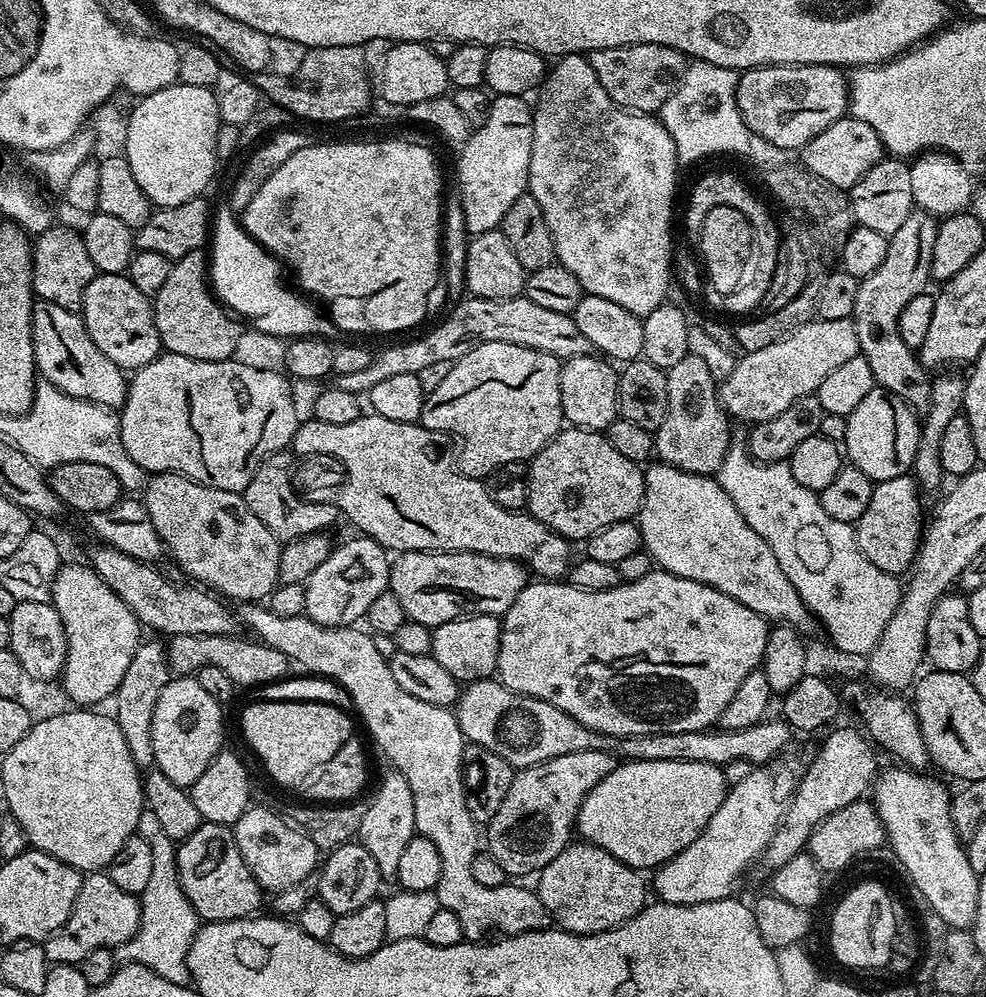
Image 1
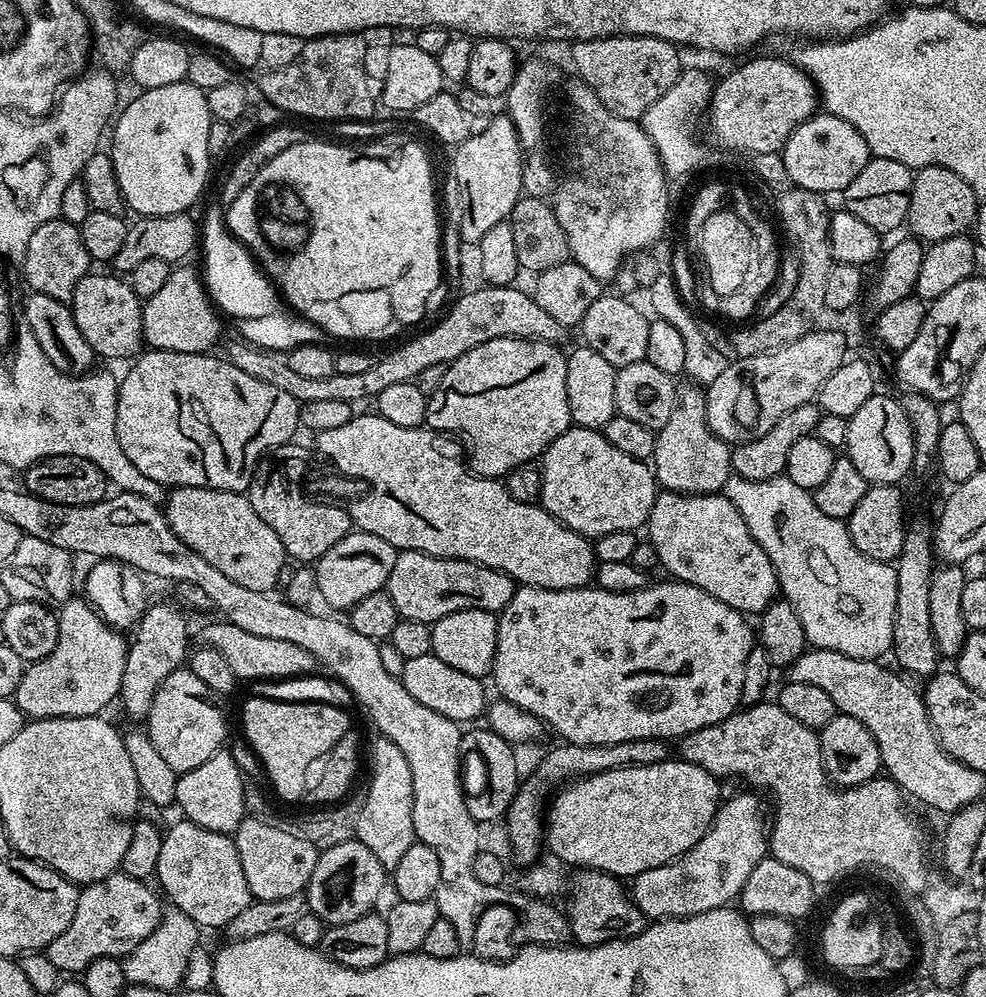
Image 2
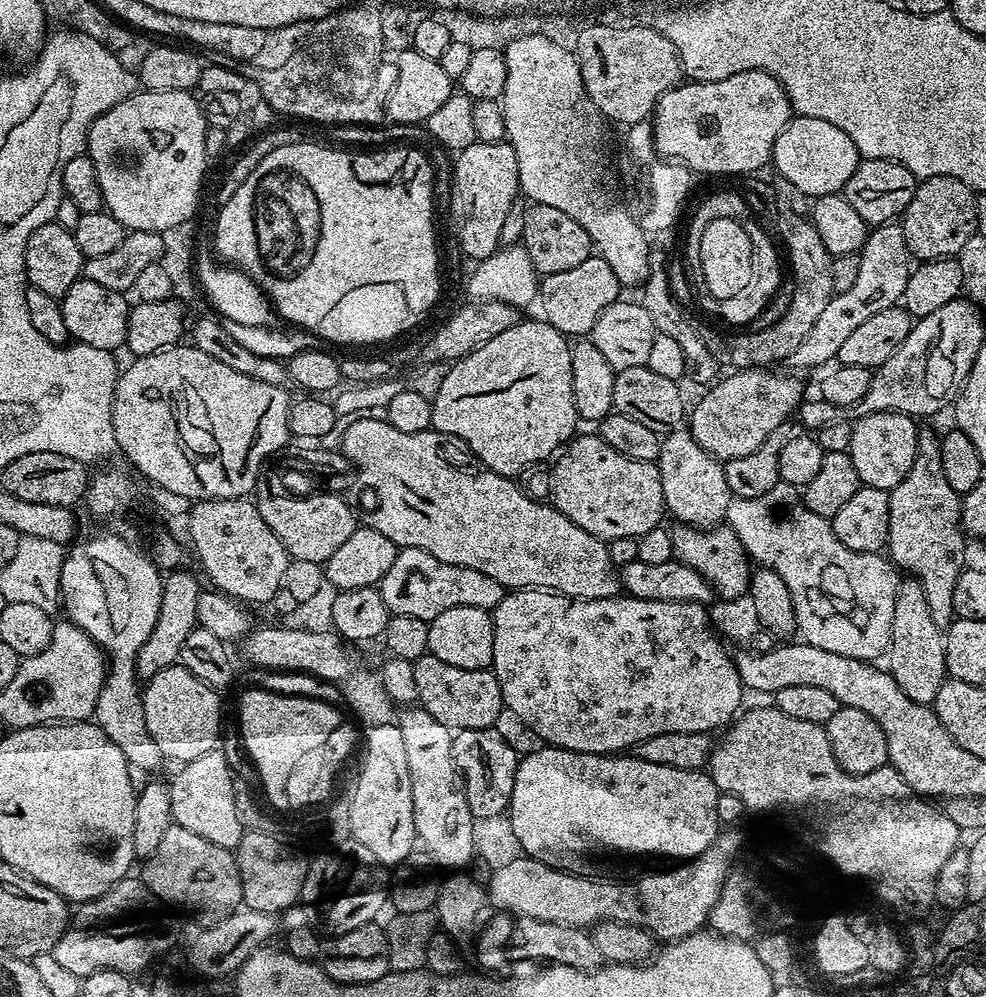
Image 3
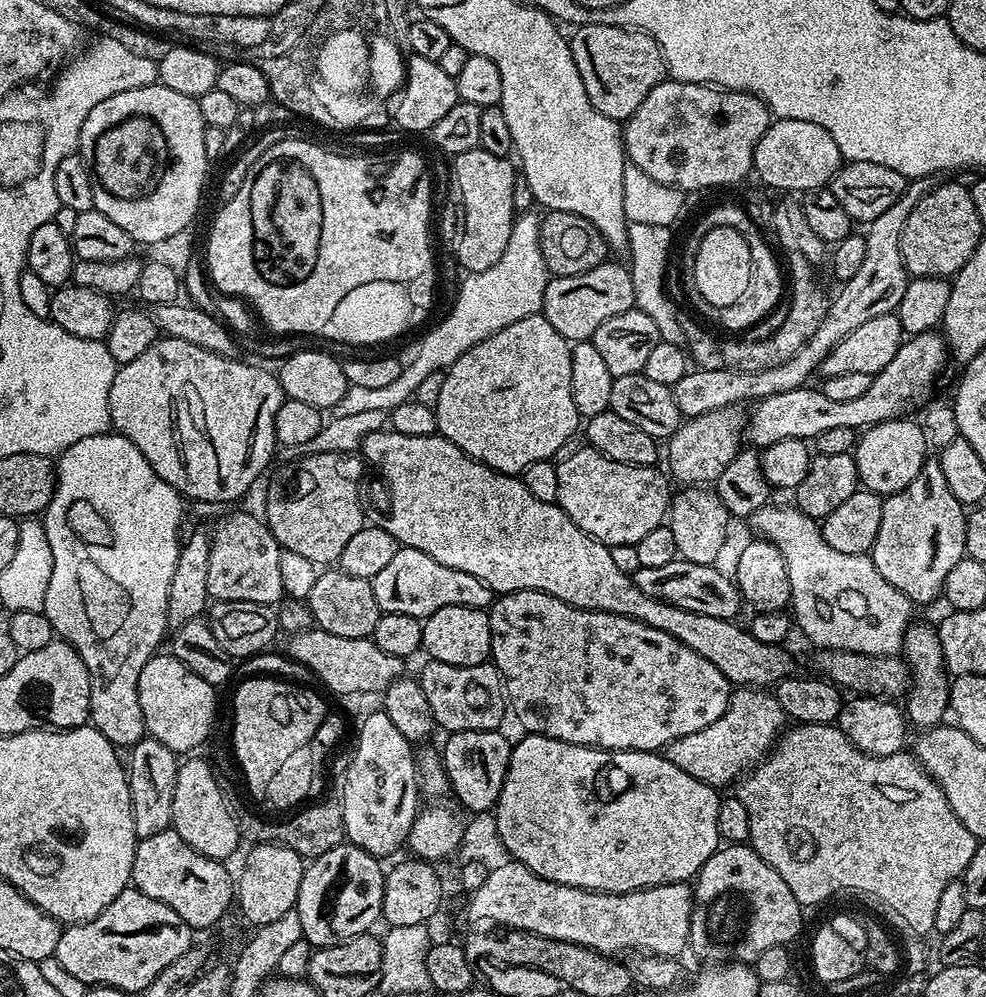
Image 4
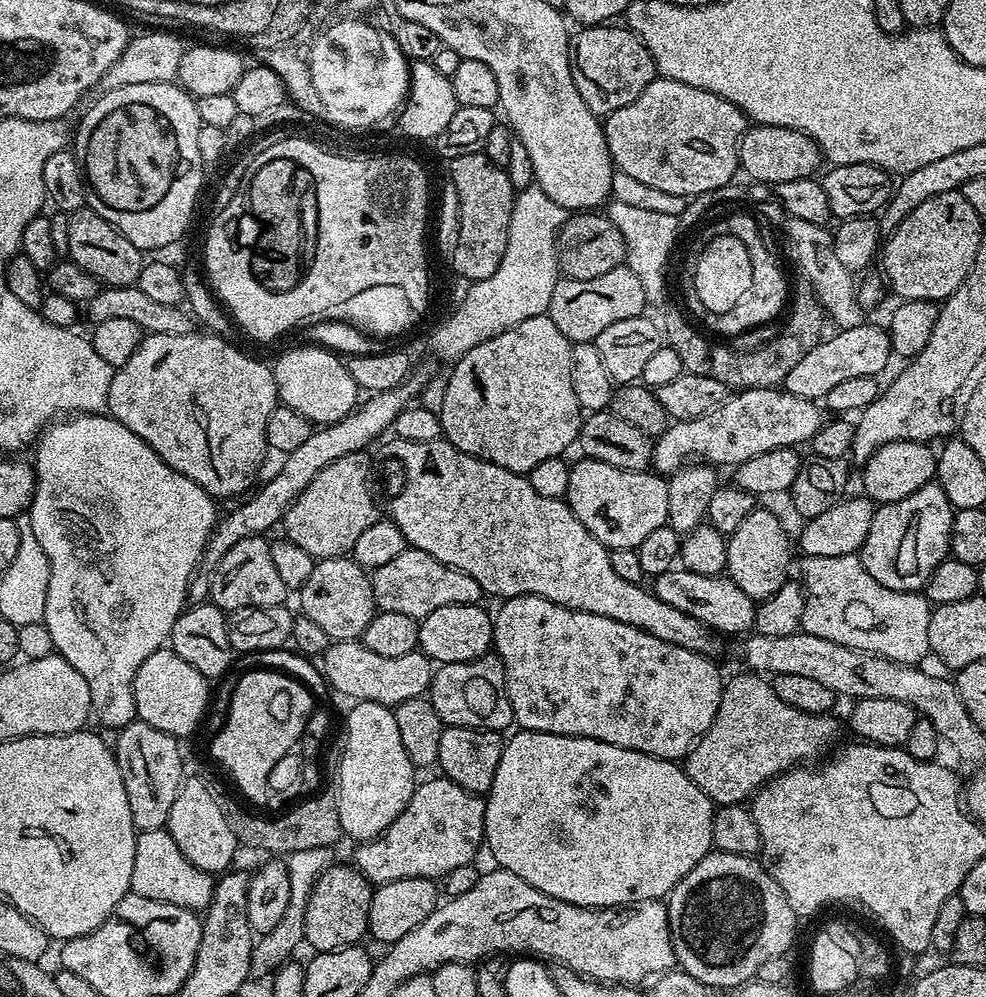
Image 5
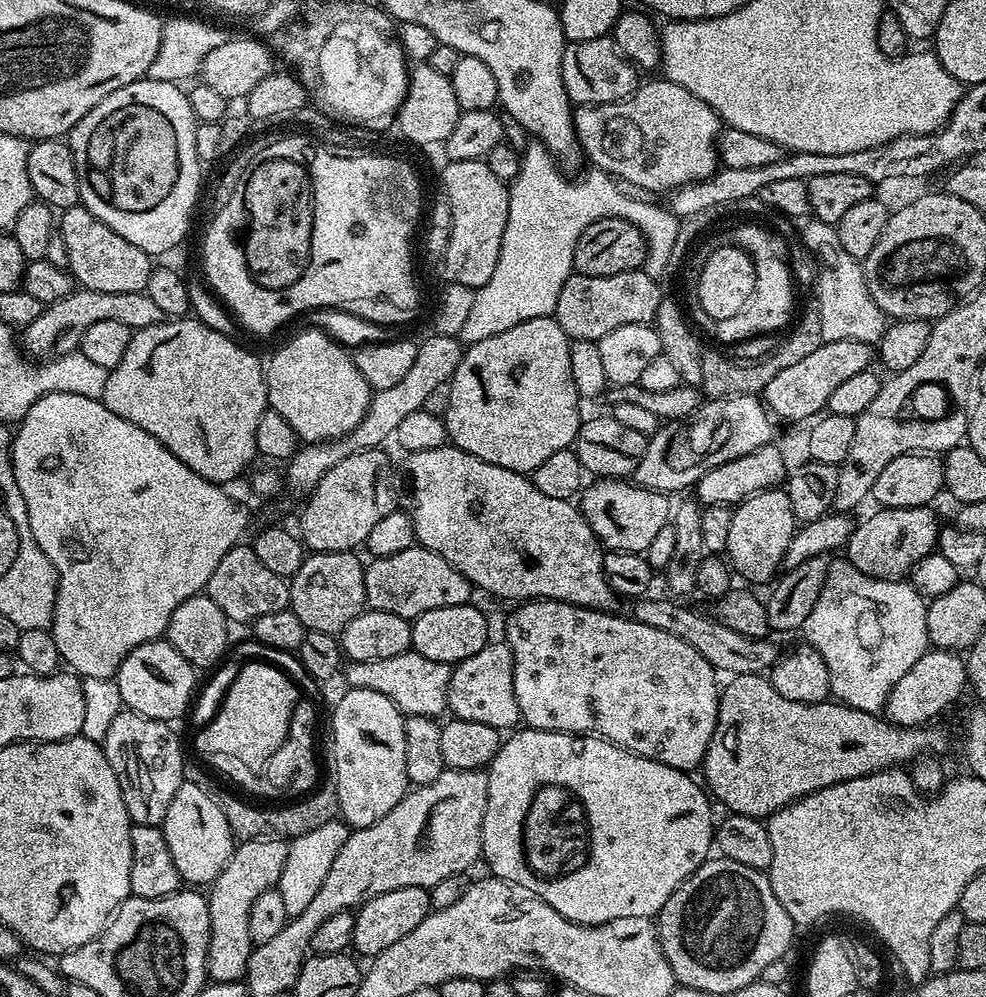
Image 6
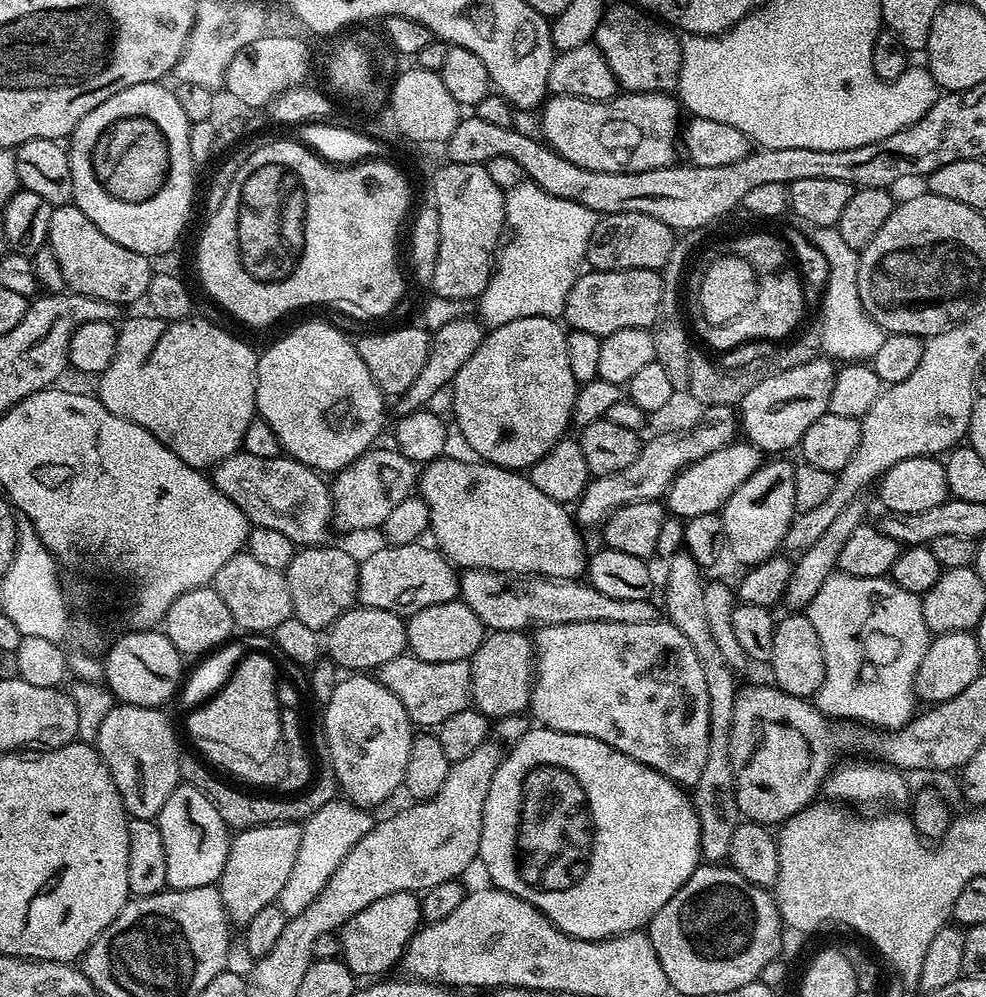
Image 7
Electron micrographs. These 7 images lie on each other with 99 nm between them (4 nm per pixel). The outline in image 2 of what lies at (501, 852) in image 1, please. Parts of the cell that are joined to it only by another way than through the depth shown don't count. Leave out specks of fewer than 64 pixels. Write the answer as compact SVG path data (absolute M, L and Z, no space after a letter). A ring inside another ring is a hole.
M631 740L617 744L569 744L560 742L557 745L557 748L550 749L541 758L536 773L529 780L527 777L517 788L516 796L508 807L506 817L508 848L520 866L531 866L541 859L540 848L542 852L546 844L546 805L557 786L563 785L565 782L575 781L577 778L592 776L596 772L605 772L611 768L650 766L667 760L670 756L669 745L662 740Z

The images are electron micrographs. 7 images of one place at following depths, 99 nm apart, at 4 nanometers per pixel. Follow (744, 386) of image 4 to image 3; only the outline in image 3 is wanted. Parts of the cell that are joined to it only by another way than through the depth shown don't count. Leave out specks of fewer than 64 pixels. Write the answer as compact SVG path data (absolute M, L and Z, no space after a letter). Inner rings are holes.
M903 223L875 225L869 231L858 255L858 275L850 285L850 290L842 290L833 295L826 310L822 310L821 316L818 317L818 322L814 322L810 334L806 334L806 338L798 345L798 350L788 356L787 367L823 369L831 365L836 360L838 350L842 350L846 338L852 331L858 330L862 322L874 318L874 314L880 313L881 310L897 307L903 301L910 271L910 253L904 241Z

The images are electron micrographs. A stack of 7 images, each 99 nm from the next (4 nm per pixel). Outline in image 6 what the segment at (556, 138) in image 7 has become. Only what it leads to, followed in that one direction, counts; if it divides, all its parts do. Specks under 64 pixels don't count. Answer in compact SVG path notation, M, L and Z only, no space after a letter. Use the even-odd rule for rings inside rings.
M657 78L657 80L650 81L649 84L641 83L627 100L622 100L619 104L597 104L595 106L577 107L574 112L574 119L576 121L576 139L580 141L581 153L585 157L588 155L589 161L587 163L601 168L602 171L607 172L617 181L631 184L633 189L640 190L640 188L645 188L648 192L665 192L665 194L668 194L687 184L710 178L718 170L718 141L722 131L720 117L716 115L713 108L706 106L706 102L702 102L702 98L694 98L694 94L690 94L690 90L682 90L682 86L678 86L669 80Z

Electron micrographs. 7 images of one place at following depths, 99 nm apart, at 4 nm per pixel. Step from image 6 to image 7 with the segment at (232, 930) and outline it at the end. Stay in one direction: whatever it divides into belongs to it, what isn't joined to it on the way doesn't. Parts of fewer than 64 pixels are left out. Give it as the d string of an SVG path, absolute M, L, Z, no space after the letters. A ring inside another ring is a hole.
M299 823L254 826L231 837L218 887L224 909L233 925L246 926L258 910L279 901L282 886L286 886L286 878L290 878L290 870L294 870L294 858L298 858L301 842L302 827Z

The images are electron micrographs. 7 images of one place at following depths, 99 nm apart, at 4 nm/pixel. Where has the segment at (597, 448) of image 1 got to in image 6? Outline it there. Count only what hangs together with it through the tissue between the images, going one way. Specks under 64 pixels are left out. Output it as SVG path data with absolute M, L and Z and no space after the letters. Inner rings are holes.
M596 478L591 482L592 485L589 483L583 489L578 507L584 521L605 549L642 554L657 536L658 530L670 523L669 497L665 493L642 488L624 478Z

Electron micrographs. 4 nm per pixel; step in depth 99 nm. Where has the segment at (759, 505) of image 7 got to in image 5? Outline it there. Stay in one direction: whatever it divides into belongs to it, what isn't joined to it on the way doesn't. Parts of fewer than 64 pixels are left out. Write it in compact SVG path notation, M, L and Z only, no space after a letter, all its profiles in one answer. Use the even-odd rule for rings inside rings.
M757 506L754 511L752 511L750 514L746 514L746 522L742 522L742 526L738 526L738 530L734 530L728 537L728 567L726 569L726 575L728 579L734 581L736 585L741 588L745 594L750 597L751 600L754 601L761 601L765 600L766 598L770 598L773 596L774 593L776 593L783 584L789 583L790 576L788 576L788 567L792 564L792 548L794 552L794 544L792 541L792 544L790 541L788 541L788 532L786 529L784 529L784 524L782 521L779 520L778 517L775 516L774 513L771 512L770 509L764 508L764 506Z

